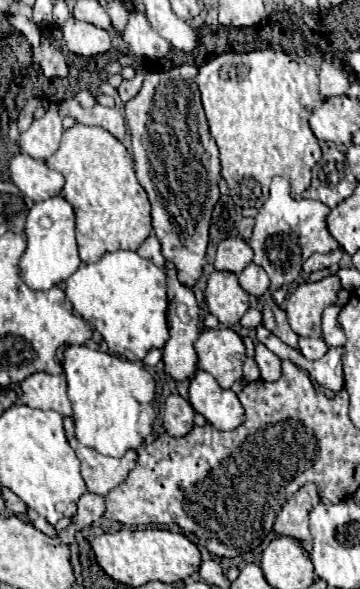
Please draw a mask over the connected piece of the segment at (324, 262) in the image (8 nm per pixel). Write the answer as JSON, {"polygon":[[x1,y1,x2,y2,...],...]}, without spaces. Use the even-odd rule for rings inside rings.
{"polygon":[[340,248,328,254,314,253,314,255,302,265,302,269,304,269,304,273,310,274,312,271,320,271,320,269,332,267,333,265,339,264,342,255,343,250]]}

